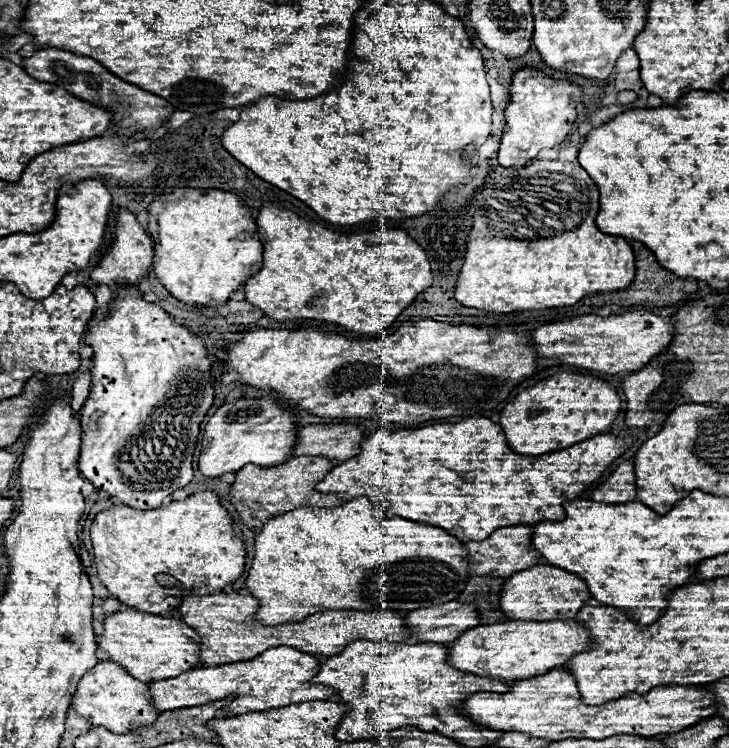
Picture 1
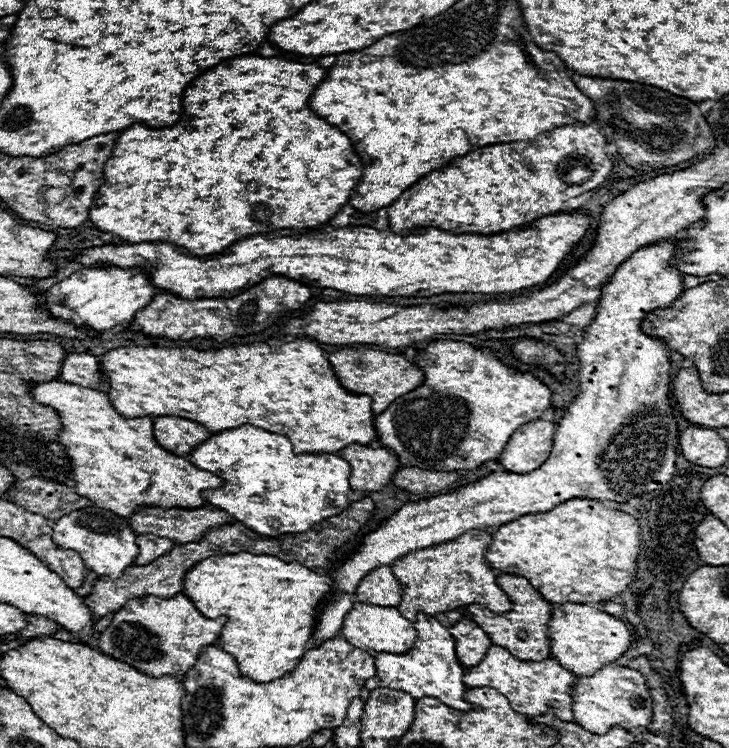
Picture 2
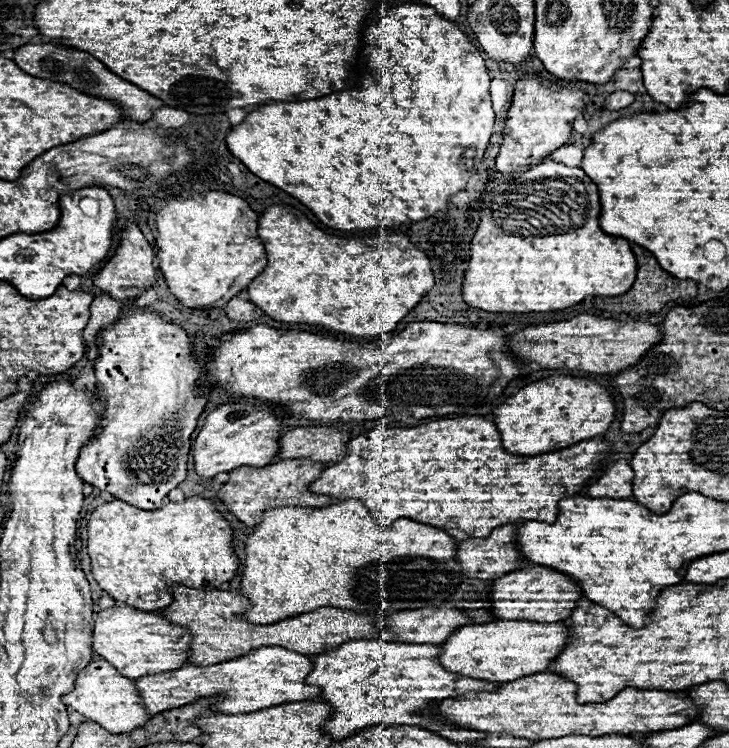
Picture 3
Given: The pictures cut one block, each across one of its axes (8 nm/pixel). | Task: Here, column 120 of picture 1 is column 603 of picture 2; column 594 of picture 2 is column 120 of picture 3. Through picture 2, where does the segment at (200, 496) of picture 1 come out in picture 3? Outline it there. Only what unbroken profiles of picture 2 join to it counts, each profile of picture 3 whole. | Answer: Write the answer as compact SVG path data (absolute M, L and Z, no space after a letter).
M192 496L184 502L170 502L158 510L140 510L120 500L98 506L88 520L88 554L92 558L92 574L108 596L116 602L148 612L162 612L168 608L174 602L174 596L170 594L176 584L208 592L232 580L240 568L228 520L224 520L216 506L202 496Z

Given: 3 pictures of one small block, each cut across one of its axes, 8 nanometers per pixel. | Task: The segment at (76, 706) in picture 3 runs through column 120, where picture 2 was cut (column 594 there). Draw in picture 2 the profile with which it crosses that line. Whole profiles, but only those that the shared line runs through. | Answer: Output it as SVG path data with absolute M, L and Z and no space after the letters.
M618 664L604 666L588 678L580 676L574 688L574 722L590 728L590 732L608 732L614 724L630 730L648 726L652 722L652 696L644 676L638 670Z

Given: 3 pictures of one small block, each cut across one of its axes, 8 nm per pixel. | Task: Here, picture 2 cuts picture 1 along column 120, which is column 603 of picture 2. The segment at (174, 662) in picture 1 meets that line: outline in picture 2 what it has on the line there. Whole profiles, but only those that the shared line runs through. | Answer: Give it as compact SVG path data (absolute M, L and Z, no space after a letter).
M558 604L554 606L550 620L550 638L552 638L552 656L564 668L578 676L592 676L604 664L616 662L630 646L630 630L618 618L608 612L598 610L588 604Z

